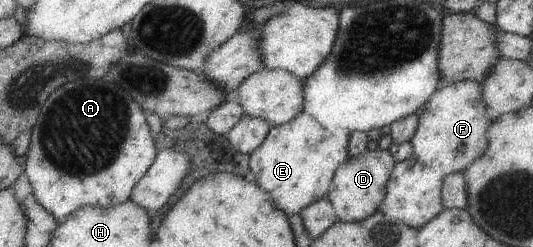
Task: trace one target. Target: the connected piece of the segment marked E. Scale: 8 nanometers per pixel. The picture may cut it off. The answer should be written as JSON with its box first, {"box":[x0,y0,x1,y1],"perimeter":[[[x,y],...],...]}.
{"box":[249,111,350,217],"perimeter":[[[300,111],[292,120],[270,128],[264,142],[249,154],[249,168],[257,185],[291,217],[328,194],[336,169],[350,157],[350,135],[340,127],[326,130],[313,116]]]}

